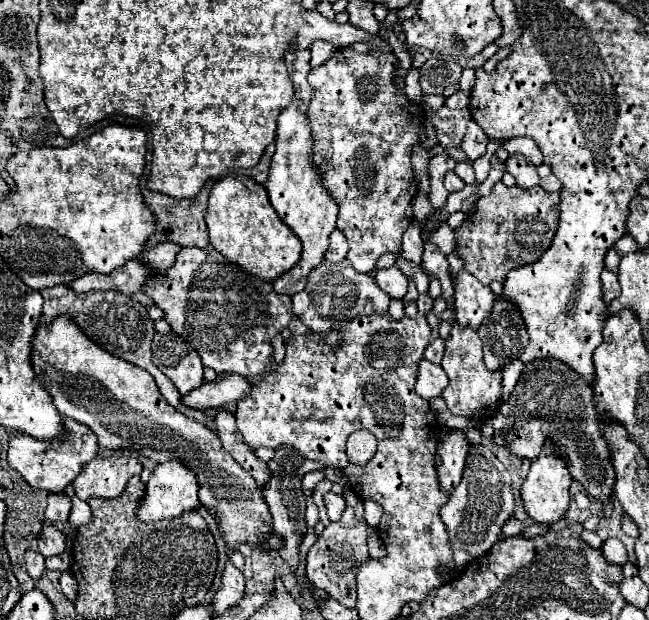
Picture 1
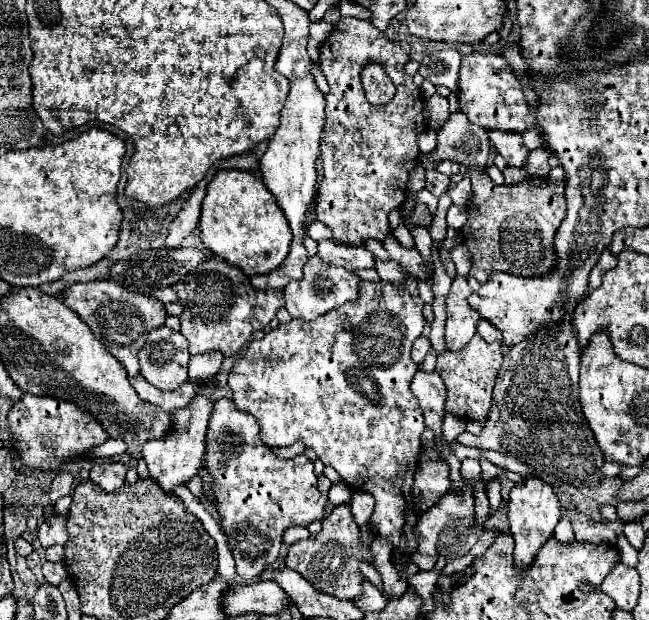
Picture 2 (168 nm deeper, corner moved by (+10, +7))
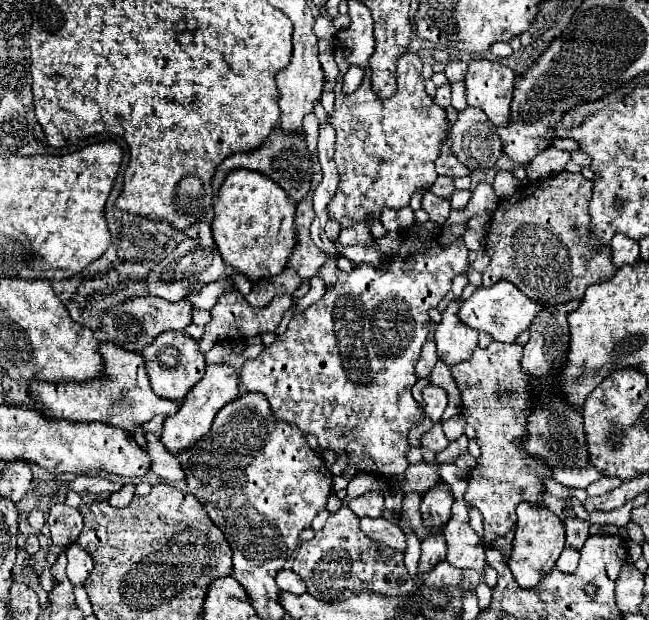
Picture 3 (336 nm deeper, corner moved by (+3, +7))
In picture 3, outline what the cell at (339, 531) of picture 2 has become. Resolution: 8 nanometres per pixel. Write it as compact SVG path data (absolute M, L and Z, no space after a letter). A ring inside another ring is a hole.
M347 507L331 513L325 527L311 541L299 543L293 571L305 581L307 591L321 601L343 601L363 591L383 595L407 595L413 591L413 579L403 565L403 553L371 541L359 529L357 515Z

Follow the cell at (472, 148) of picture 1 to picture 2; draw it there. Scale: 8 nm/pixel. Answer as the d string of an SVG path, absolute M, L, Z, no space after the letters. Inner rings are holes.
M468 167L466 173L472 179L472 199L468 203L468 221L460 235L472 255L470 275L486 283L494 271L522 277L548 273L556 263L554 233L566 213L564 181L540 179L540 185L534 181L496 185L484 169Z

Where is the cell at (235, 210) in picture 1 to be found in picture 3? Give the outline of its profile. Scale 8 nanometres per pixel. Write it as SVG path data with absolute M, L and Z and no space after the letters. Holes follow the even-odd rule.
M247 169L231 171L217 191L211 225L223 261L247 275L253 283L279 275L297 245L295 209L297 205L289 195L275 181L269 181L269 177Z

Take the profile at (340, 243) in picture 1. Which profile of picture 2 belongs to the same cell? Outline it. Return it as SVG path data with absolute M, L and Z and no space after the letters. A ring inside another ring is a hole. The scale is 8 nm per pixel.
M314 221L314 223L308 227L308 235L310 235L312 239L316 239L316 241L332 239L332 231L330 231L324 223L320 223L320 221Z

